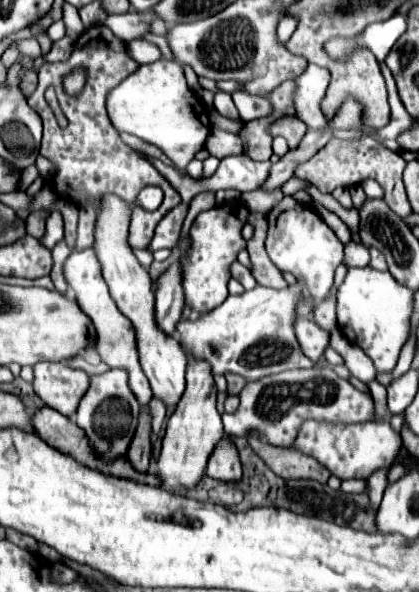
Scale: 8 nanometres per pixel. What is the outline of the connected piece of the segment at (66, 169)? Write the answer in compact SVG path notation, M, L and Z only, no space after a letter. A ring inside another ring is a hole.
M105 25L85 29L85 33L79 35L79 39L73 45L73 53L69 61L65 63L45 63L39 69L39 83L33 95L27 99L27 103L37 111L37 115L43 119L43 141L41 141L41 155L49 159L55 165L55 193L61 199L71 199L77 207L91 205L99 213L99 203L105 195L113 193L121 197L127 203L135 201L137 191L141 191L145 185L157 185L163 189L165 199L161 207L153 213L143 211L133 205L131 211L131 223L129 223L129 239L131 245L137 249L145 249L153 237L155 225L161 221L161 217L181 203L179 193L169 185L165 177L161 177L155 169L151 169L151 163L141 159L137 151L133 151L129 145L125 145L117 133L117 129L111 125L107 117L106 99L109 91L121 83L127 75L131 75L139 65L127 55L127 43L115 37ZM75 69L83 69L87 73L87 81L83 91L77 97L71 97L63 91L63 75L73 73ZM49 85L55 85L55 93L59 99L59 107L63 115L67 117L69 125L61 129L57 125L55 113L51 111L49 103L45 101L45 89ZM73 195L89 195L89 197L73 197Z

